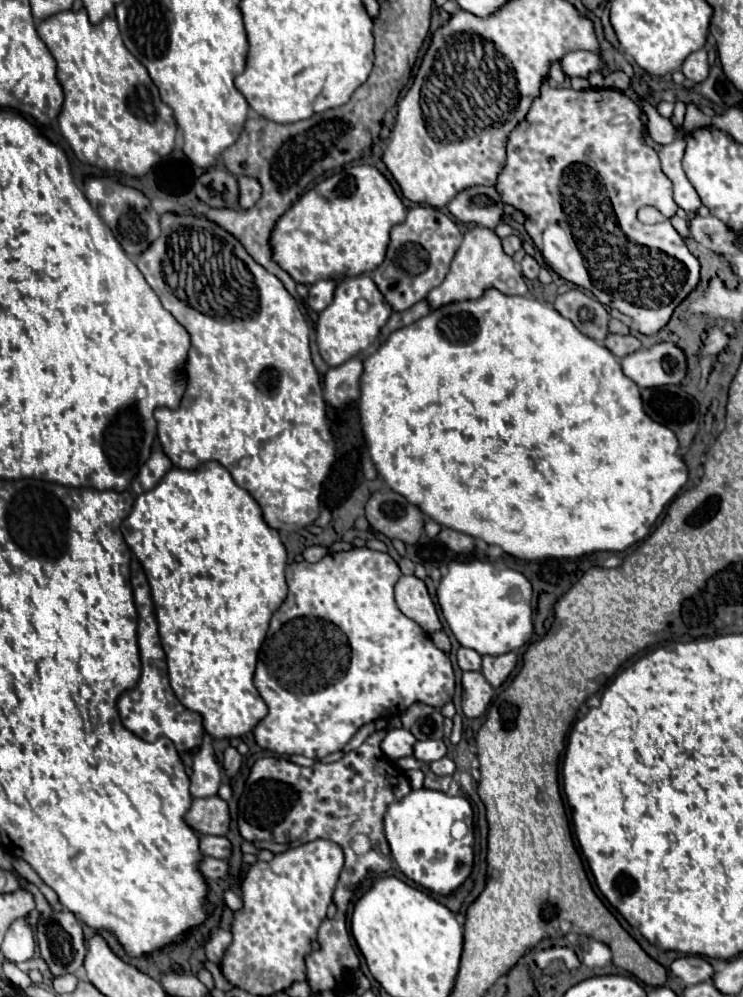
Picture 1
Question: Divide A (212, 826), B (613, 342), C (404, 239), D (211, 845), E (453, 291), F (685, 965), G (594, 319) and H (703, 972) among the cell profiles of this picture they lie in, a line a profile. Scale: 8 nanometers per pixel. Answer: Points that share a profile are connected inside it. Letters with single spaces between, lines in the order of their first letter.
A
B
C
D
E
F H
G

